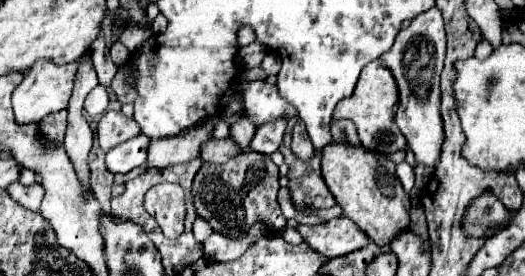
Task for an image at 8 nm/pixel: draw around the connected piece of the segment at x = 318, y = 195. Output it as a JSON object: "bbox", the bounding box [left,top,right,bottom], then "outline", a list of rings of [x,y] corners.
{"bbox":[279,146,335,212],"outline":[[[281,146],[279,150],[289,166],[289,196],[295,210],[303,212],[309,208],[319,210],[335,206],[335,200],[329,196],[329,188],[321,178],[321,150],[315,150],[309,162],[301,162],[287,146]]]}

